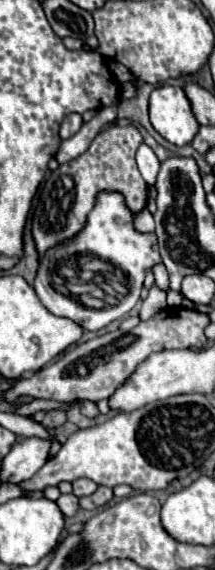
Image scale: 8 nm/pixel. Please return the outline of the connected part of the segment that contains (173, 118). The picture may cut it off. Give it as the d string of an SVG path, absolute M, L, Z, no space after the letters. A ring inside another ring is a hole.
M163 85L153 89L149 97L149 119L155 131L177 147L191 143L199 131L199 123L181 87Z

